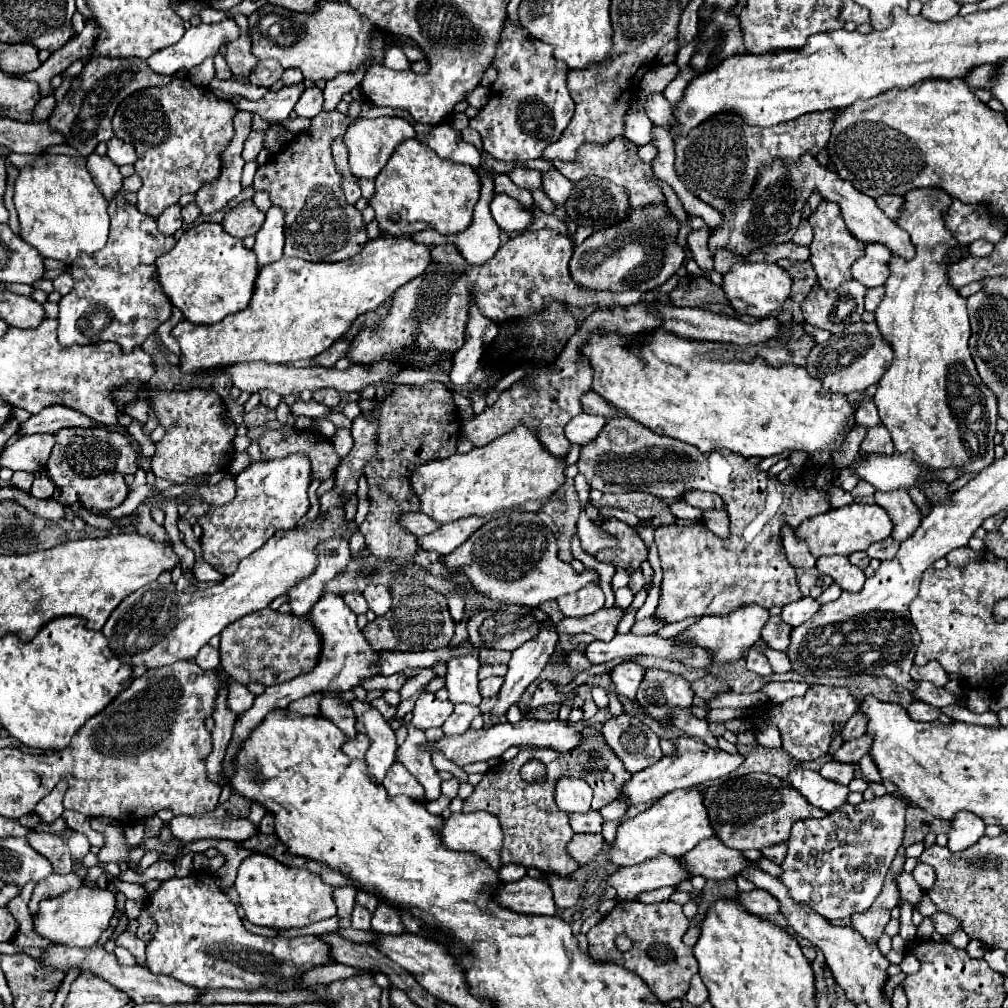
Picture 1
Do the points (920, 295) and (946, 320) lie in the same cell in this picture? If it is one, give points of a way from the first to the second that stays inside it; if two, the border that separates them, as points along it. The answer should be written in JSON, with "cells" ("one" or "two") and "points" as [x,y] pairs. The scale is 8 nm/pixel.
{"cells":"one","points":[[941,308]]}

